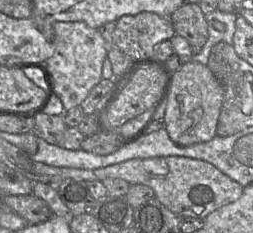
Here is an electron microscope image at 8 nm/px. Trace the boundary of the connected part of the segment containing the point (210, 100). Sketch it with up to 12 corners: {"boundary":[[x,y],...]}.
{"boundary":[[191,60],[173,73],[164,115],[177,145],[217,133],[223,87]]}

